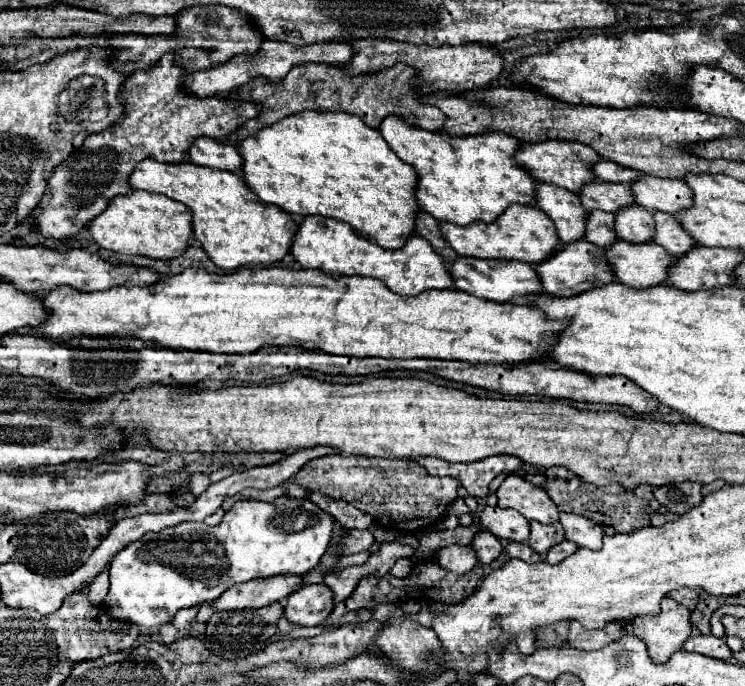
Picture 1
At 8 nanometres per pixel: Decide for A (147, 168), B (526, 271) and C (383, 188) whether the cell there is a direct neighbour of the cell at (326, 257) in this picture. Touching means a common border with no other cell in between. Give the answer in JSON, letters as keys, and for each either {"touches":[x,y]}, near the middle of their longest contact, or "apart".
{"A":{"touches":[293,238]},"B":{"touches":[450,274]},"C":{"touches":[360,233]}}

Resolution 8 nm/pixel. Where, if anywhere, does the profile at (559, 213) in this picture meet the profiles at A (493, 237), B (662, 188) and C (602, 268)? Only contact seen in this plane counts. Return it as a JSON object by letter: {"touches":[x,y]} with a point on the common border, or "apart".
{"A":{"touches":[553,222]},"B":"apart","C":{"touches":[573,242]}}

